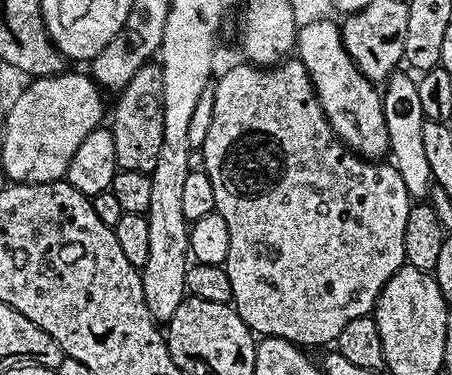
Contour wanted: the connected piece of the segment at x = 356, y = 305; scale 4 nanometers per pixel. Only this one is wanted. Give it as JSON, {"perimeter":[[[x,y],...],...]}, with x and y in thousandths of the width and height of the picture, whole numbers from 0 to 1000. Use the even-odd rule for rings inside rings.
{"perimeter":[[[631,155],[600,176],[569,176],[555,165],[529,168],[507,192],[491,195],[487,216],[485,203],[476,216],[473,315],[447,397],[447,456],[473,493],[476,563],[491,571],[491,581],[500,581],[500,603],[509,603],[509,677],[491,712],[509,741],[513,811],[535,859],[544,859],[544,869],[555,875],[569,899],[613,896],[666,923],[732,920],[781,848],[801,848],[830,824],[832,800],[841,792],[841,776],[854,763],[854,752],[863,752],[867,733],[896,712],[898,581],[907,571],[914,536],[905,525],[898,493],[889,488],[889,464],[872,453],[865,432],[834,432],[823,421],[790,416],[739,357],[704,272],[686,197],[662,155]]]}

